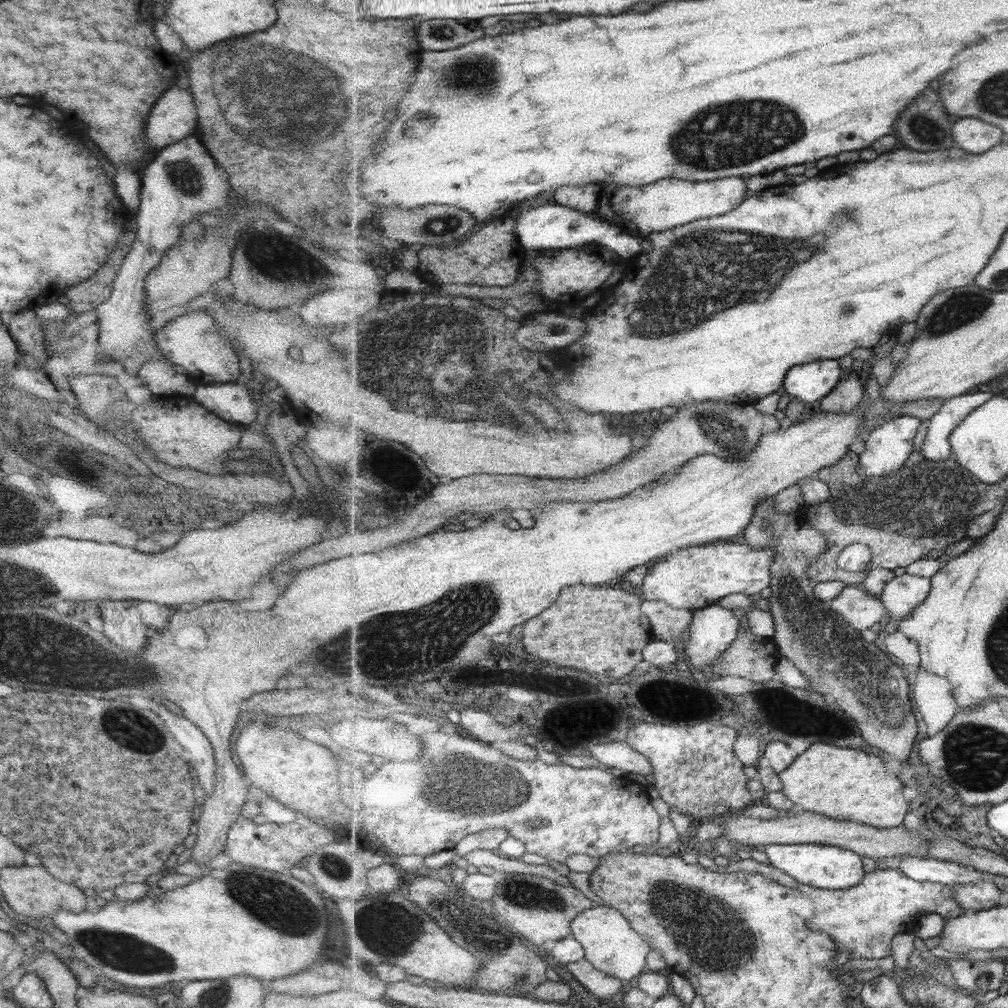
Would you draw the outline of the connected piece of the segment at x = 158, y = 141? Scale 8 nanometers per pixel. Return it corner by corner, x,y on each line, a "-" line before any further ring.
173,86
165,90
145,124
148,148
158,151
195,134
196,120
194,98
189,88

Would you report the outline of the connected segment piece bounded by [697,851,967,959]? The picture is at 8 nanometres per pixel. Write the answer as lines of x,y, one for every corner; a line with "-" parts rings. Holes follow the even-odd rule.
702,851
697,858
701,866
713,872
737,873
756,872
769,874
775,882
783,886
793,886
812,899
815,906
815,919
811,922
813,930
825,932
837,942
840,952
849,950
850,955
856,958
887,958
890,955
889,942
901,933
913,932
918,925
918,920
927,914
939,914
945,920
959,918
967,914
959,902
956,901
952,887
934,882
919,882
909,878
901,869
889,869
883,866
866,873
864,881
852,889
831,890
822,889
801,882
795,882
784,870
772,865
761,863
757,860
741,860
725,868
717,866
715,859
707,857
-
817,922
817,924
815,924

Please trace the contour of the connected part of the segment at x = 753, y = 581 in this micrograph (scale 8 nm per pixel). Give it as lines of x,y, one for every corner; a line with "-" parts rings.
719,542
719,544
705,544
705,546
690,546
683,550
678,550
673,554
669,554
657,564
652,564
650,571
645,577
642,591
645,600
649,601
665,601
671,606
678,609
697,609
705,608
707,605
717,603
720,598
729,596
730,594
755,594
769,588
772,578
770,566
772,556
774,555
773,545
769,544
765,550
757,550
747,542

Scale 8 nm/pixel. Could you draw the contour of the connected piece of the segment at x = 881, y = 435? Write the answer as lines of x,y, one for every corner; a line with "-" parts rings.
900,417
876,428
865,440
865,450
860,454
860,475
883,477
901,470
913,454
913,440
921,421

